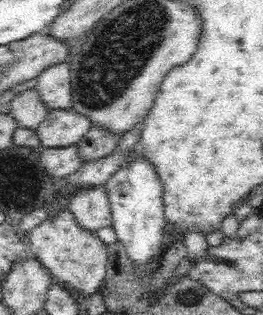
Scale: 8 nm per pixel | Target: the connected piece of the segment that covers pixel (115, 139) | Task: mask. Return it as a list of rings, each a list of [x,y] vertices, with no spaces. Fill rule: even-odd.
[[[92,126],[76,146],[84,163],[93,162],[115,152],[120,139],[121,136],[103,126]]]

